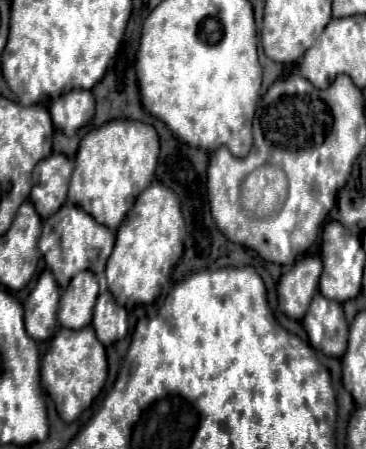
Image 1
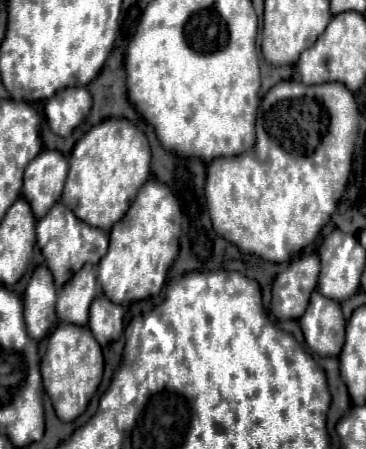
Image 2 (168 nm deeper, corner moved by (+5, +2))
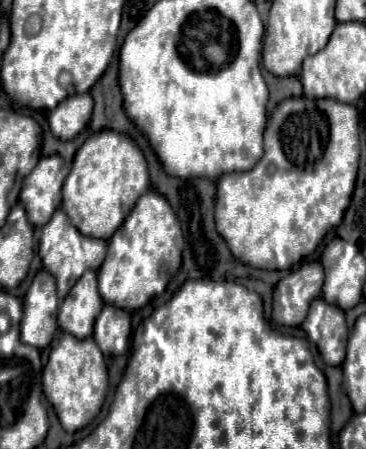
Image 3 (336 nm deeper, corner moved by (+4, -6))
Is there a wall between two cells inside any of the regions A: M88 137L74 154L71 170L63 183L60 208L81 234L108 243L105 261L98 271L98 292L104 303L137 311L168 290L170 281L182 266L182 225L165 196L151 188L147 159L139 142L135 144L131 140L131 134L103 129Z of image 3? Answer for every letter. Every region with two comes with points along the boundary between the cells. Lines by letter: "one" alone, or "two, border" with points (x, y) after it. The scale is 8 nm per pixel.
A: two, border (150, 188), (136, 201), (131, 211), (107, 242)

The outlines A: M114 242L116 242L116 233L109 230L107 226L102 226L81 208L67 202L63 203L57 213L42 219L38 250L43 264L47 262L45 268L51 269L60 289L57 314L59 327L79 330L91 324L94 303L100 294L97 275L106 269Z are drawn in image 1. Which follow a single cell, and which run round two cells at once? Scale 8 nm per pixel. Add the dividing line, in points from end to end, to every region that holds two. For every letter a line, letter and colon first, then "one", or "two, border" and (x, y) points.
A: two, border (97, 274), (90, 269), (78, 272), (68, 282), (61, 294)

